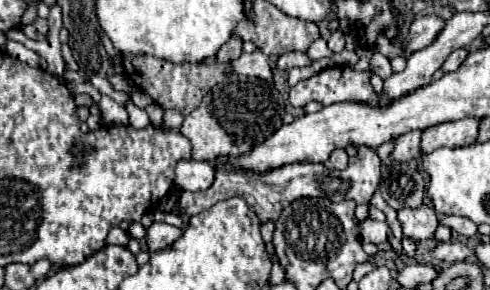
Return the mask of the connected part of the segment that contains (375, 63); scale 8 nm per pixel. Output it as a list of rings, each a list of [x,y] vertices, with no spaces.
[[[374,53],[372,55],[372,61],[370,61],[370,67],[376,71],[376,75],[380,75],[382,79],[388,79],[394,71],[392,71],[392,67],[390,67],[390,59],[388,57],[384,57],[382,53]]]

